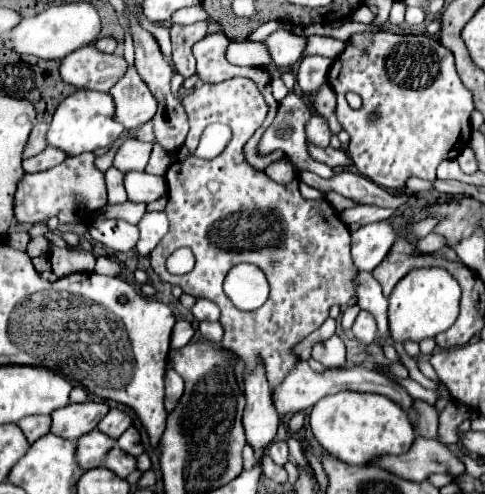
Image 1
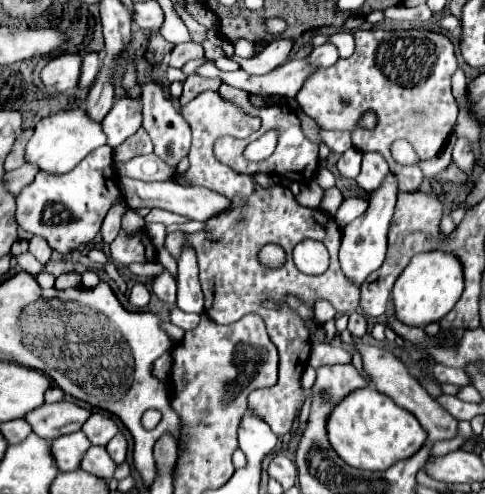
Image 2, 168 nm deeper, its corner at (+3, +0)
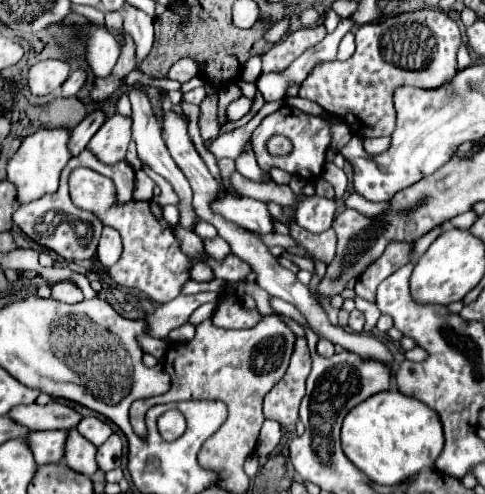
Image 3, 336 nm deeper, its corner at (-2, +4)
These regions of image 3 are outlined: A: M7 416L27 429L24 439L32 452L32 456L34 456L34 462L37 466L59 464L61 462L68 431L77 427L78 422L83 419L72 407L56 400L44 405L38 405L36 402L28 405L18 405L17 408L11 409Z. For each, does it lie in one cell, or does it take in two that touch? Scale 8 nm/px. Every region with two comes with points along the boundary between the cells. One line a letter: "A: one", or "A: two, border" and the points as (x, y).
A: two, border (27, 430), (65, 429), (67, 431)

